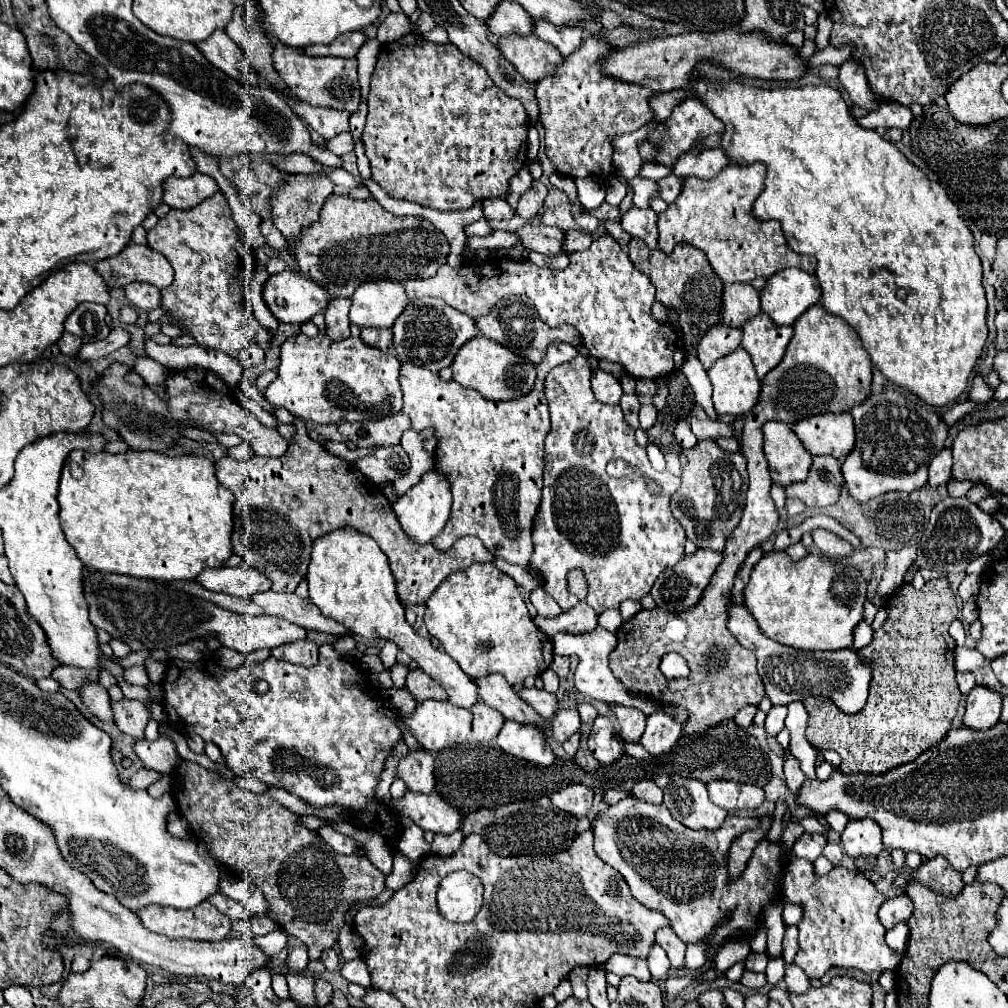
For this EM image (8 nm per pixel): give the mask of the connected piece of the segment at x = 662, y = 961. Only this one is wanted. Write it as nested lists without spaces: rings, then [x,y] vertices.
[[[657,944],[653,946],[653,950],[651,950],[647,962],[649,962],[649,970],[651,970],[653,978],[657,978],[657,980],[659,980],[659,978],[665,978],[667,972],[669,972],[669,968],[671,968],[665,950],[663,950],[661,946],[657,946]]]

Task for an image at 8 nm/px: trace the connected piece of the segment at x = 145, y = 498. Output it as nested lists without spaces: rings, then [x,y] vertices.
[[[75,450],[69,454],[69,458],[63,466],[61,482],[59,482],[59,518],[61,518],[61,528],[67,538],[67,542],[75,548],[79,560],[95,570],[103,572],[117,572],[117,574],[129,574],[137,578],[157,578],[157,580],[193,580],[201,570],[205,568],[219,568],[225,564],[225,560],[231,556],[231,530],[233,530],[233,494],[225,486],[219,486],[215,478],[215,468],[213,462],[203,458],[203,456],[163,456],[159,452],[151,450],[129,450],[125,454],[109,454],[109,452],[83,452]]]

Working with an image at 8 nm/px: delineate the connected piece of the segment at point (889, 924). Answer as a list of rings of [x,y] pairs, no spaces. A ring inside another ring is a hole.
[[[899,894],[895,898],[889,898],[881,910],[879,910],[879,918],[881,918],[881,924],[885,928],[893,928],[897,922],[903,922],[903,920],[909,920],[913,912],[913,902],[907,894]]]

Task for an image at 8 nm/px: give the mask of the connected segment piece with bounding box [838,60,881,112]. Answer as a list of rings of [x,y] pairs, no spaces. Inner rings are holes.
[[[845,61],[839,67],[838,79],[847,88],[853,104],[857,104],[869,112],[879,108],[881,100],[873,94],[873,90],[869,90],[869,82],[865,78],[863,66],[853,61]]]

